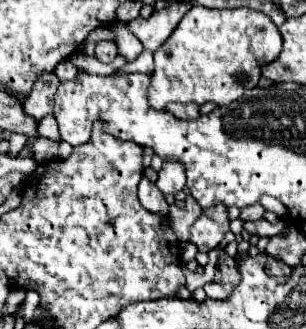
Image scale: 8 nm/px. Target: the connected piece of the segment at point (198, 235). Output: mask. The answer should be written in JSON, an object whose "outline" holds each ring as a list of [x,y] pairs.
{"outline":[[[215,204],[211,208],[203,208],[199,220],[191,226],[191,238],[196,243],[198,250],[208,253],[223,240],[229,232],[229,218],[227,208],[223,204]]]}

